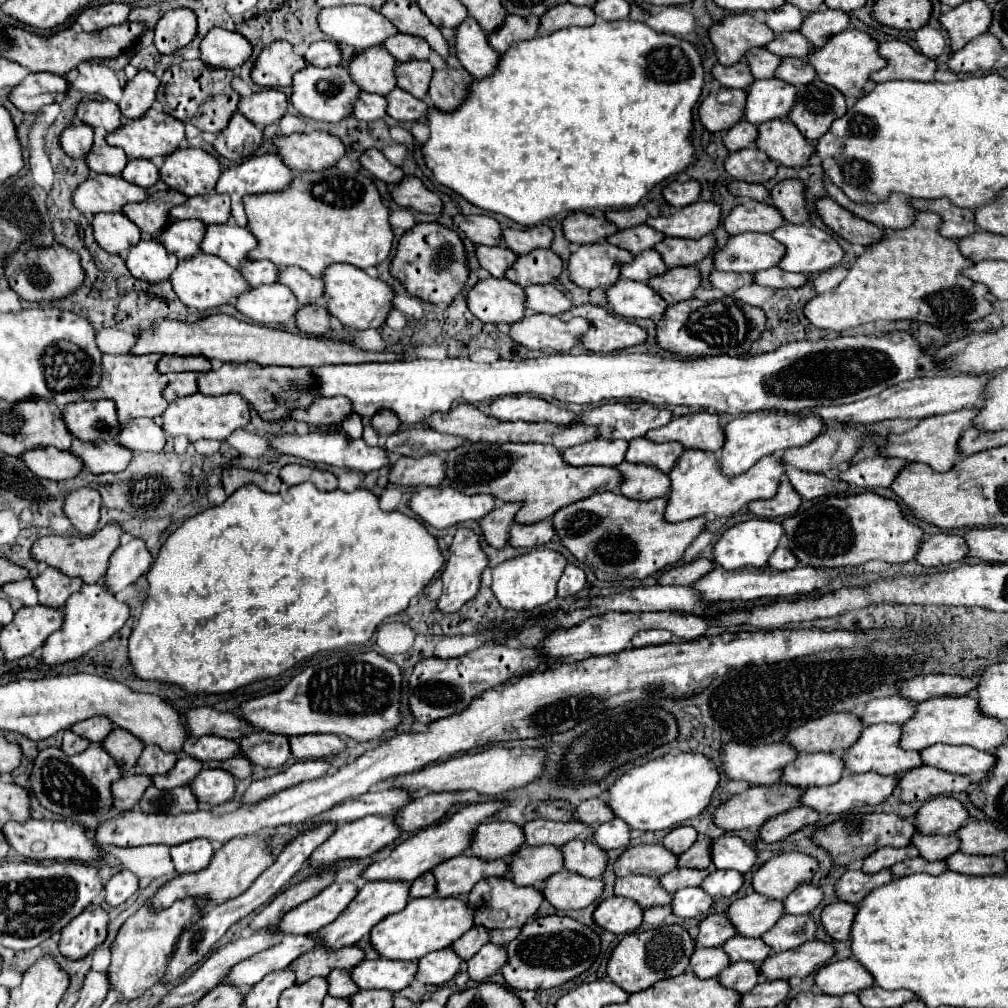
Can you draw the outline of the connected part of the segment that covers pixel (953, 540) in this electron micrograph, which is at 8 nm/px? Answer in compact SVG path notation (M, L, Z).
M934 534L922 542L916 562L922 566L946 566L964 560L968 556L968 550L970 548L962 536Z

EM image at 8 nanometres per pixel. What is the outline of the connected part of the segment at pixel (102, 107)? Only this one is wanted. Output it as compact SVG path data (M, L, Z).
M80 102L78 108L76 108L76 118L88 126L102 126L106 128L106 132L112 132L120 126L120 110L114 102Z

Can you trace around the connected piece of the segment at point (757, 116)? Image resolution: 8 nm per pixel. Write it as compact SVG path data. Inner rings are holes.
M778 78L754 80L746 94L744 118L752 124L784 118L796 100L796 88Z

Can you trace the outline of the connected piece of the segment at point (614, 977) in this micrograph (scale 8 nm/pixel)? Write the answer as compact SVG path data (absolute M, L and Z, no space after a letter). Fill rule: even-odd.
M660 926L654 930L630 932L614 948L608 960L606 974L616 986L626 990L628 994L634 994L644 988L650 988L658 980L684 974L694 948L694 940L682 926Z

